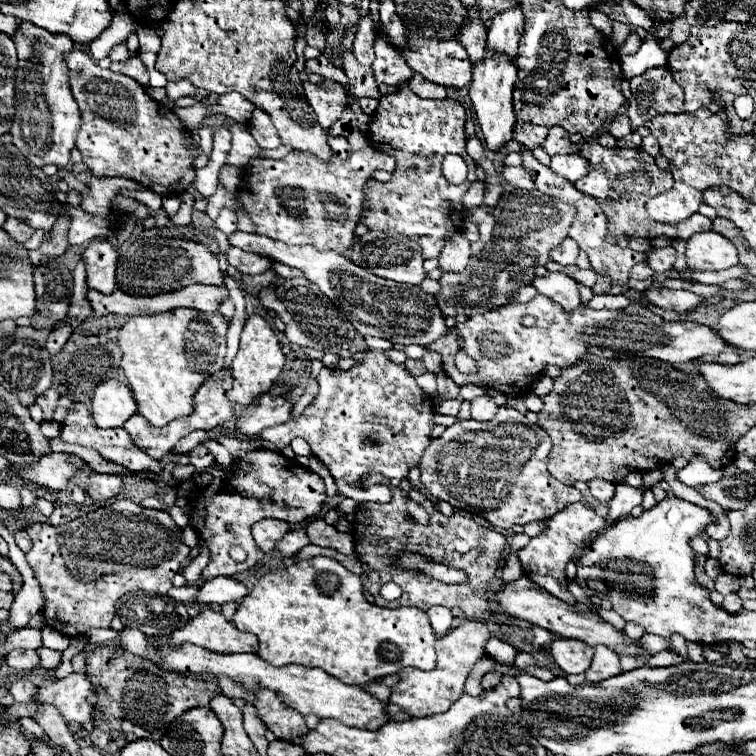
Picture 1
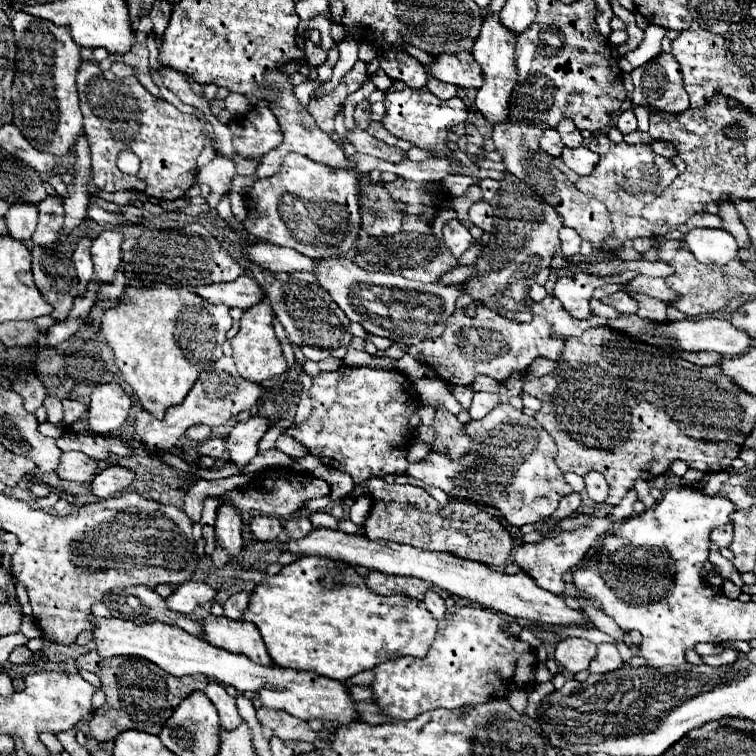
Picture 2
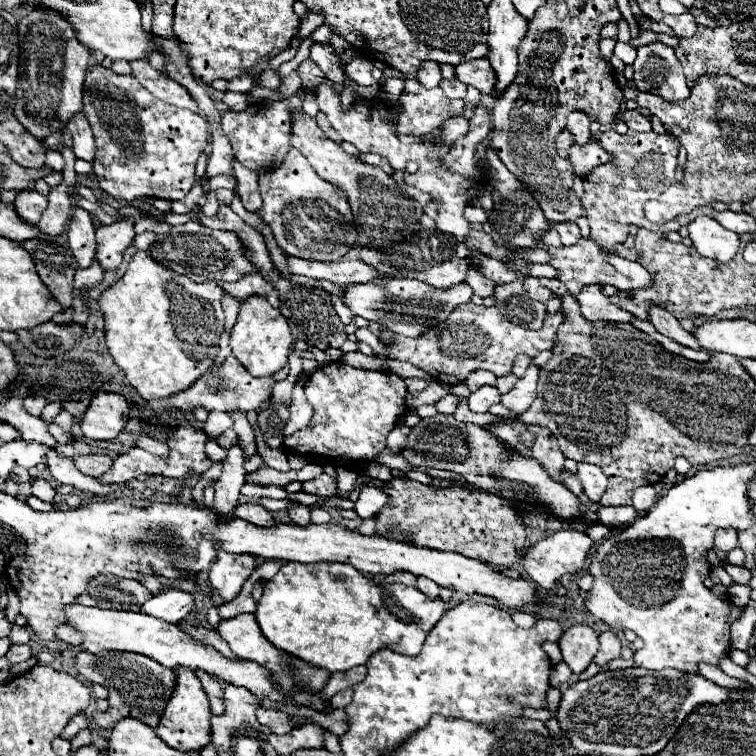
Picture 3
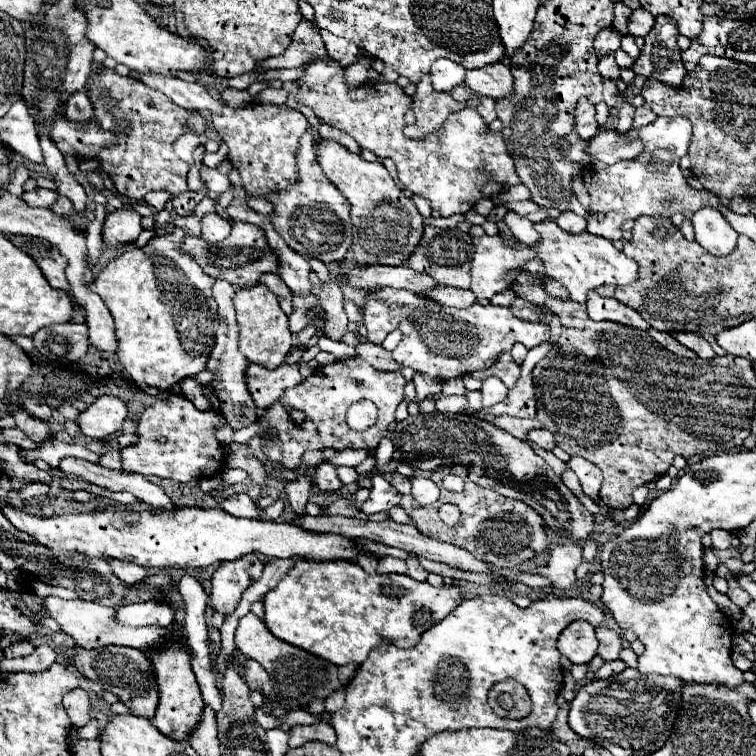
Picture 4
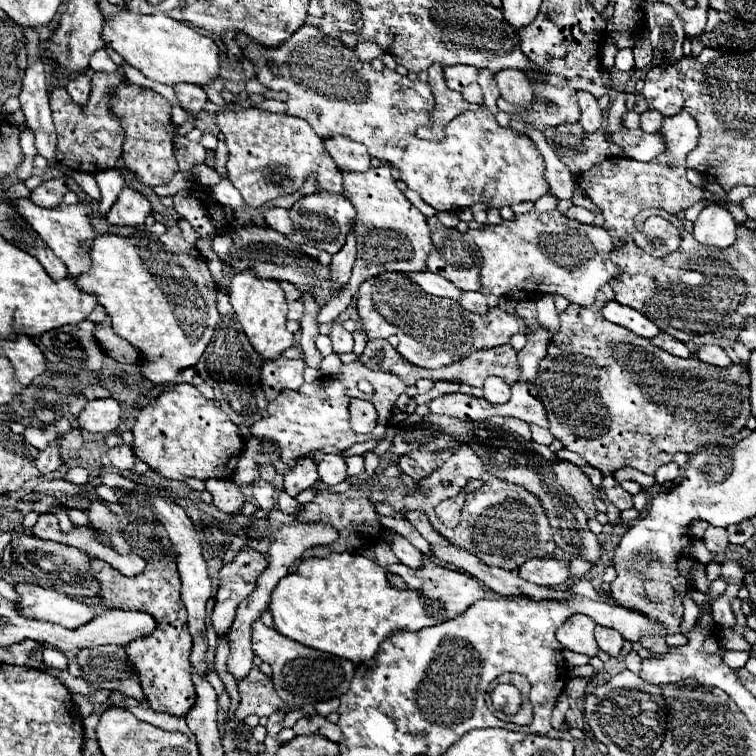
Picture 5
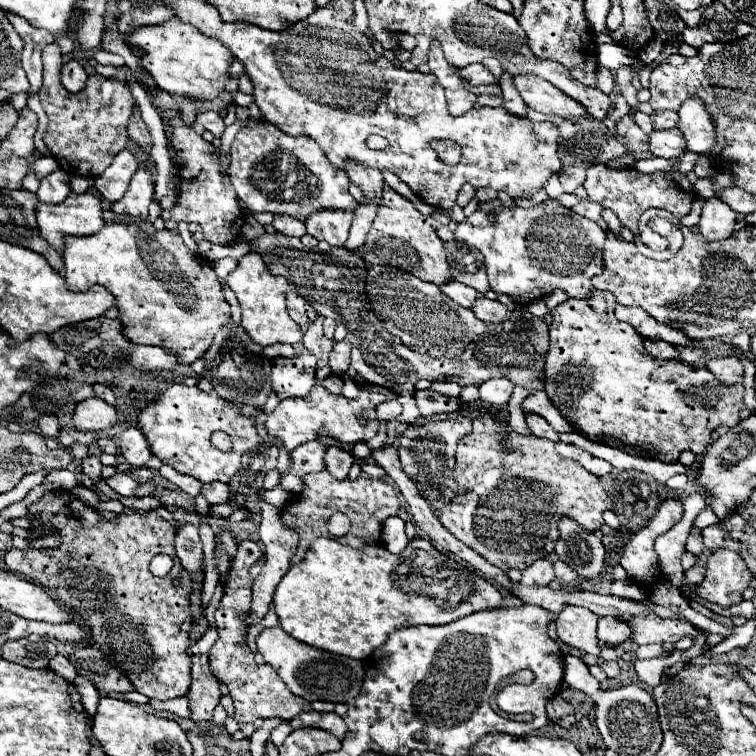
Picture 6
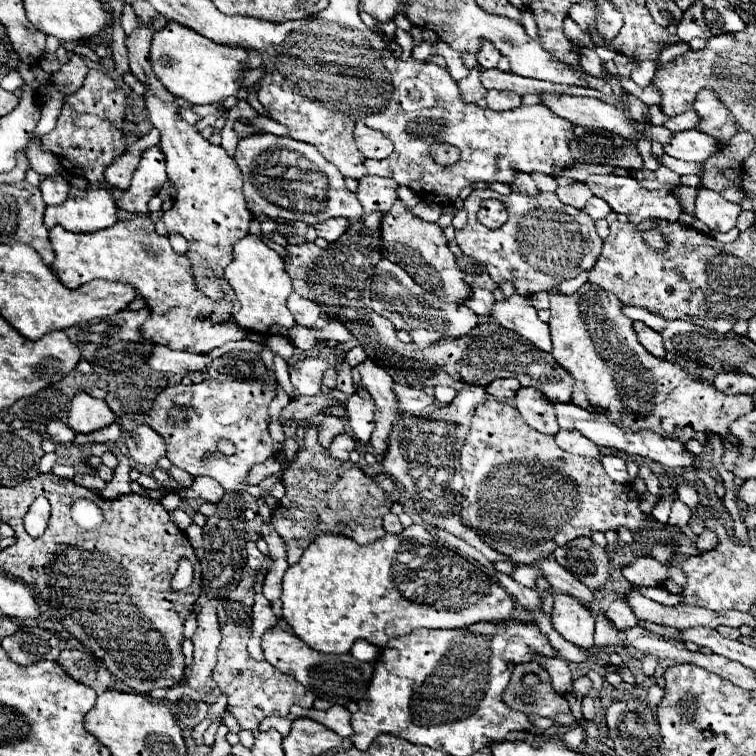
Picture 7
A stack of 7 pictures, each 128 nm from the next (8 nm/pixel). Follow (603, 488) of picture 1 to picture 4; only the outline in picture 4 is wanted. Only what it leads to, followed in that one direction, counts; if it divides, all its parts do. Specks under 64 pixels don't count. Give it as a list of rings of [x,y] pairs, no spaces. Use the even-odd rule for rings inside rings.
[[[572,456],[572,458],[568,460],[568,464],[570,464],[570,468],[576,472],[576,476],[580,478],[580,484],[582,484],[584,494],[598,502],[598,500],[600,500],[598,490],[600,490],[600,486],[602,486],[602,472],[600,472],[592,462],[588,462],[588,460],[580,458],[580,456]]]

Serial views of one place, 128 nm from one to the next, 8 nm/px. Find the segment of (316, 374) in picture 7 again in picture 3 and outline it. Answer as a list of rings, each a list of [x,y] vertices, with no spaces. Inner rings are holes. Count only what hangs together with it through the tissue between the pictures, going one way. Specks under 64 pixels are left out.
[[[228,356],[222,366],[210,368],[206,374],[202,374],[200,380],[196,380],[196,384],[192,384],[192,388],[186,388],[184,392],[172,396],[170,406],[176,406],[180,410],[194,410],[196,406],[204,406],[210,412],[212,410],[250,412],[250,410],[258,410],[258,406],[262,406],[272,396],[274,384],[276,384],[276,380],[272,376],[256,378],[234,356]],[[296,382],[294,384],[294,392],[292,392],[292,404],[290,404],[290,418],[288,418],[288,426],[294,428],[294,432],[298,432],[300,428],[304,428],[312,418],[312,406],[306,402],[304,398],[304,390],[302,384]]]

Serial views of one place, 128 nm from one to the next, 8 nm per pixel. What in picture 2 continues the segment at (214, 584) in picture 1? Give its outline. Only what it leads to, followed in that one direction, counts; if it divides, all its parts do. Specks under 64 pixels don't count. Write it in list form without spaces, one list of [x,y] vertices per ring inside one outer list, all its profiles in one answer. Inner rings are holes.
[[[184,582],[168,598],[166,606],[176,614],[190,614],[198,604],[204,604],[216,596],[216,590],[204,582]]]

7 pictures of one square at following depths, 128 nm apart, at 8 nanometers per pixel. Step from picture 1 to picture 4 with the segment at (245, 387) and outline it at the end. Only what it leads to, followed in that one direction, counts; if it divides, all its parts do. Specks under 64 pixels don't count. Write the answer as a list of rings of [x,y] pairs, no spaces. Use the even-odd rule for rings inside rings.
[[[260,282],[248,288],[236,288],[234,306],[240,326],[240,352],[250,362],[262,364],[270,370],[280,366],[292,348],[292,334],[288,330],[288,316],[282,312],[274,292],[270,292],[270,288]]]

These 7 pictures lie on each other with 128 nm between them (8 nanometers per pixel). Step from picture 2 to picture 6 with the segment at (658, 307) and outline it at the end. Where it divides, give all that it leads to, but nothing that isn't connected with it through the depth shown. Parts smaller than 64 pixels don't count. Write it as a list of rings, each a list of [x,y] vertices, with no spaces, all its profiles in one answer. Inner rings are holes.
[[[716,358],[706,364],[706,368],[720,380],[720,384],[742,384],[744,382],[744,366],[738,358]]]

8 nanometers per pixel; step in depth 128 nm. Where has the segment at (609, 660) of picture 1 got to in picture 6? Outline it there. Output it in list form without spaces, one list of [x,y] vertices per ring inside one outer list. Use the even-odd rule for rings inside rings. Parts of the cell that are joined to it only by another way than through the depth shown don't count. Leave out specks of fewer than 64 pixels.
[[[604,616],[598,620],[598,640],[610,642],[614,646],[620,646],[624,640],[628,640],[632,634],[632,628],[626,620]]]

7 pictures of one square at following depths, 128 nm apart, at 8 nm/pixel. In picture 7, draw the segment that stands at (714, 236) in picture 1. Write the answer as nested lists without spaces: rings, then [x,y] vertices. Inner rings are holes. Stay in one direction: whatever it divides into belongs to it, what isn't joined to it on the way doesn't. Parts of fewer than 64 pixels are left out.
[[[704,186],[698,188],[694,216],[702,220],[710,230],[718,230],[718,232],[732,230],[736,226],[736,218],[740,212],[742,208],[738,204],[724,200],[718,192],[712,192]]]

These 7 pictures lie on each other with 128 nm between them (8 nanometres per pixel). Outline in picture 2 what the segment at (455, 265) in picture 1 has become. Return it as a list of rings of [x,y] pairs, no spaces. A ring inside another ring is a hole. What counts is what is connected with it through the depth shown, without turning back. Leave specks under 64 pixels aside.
[[[452,218],[450,222],[444,224],[442,238],[444,238],[444,242],[448,244],[448,248],[452,250],[454,256],[462,256],[464,250],[472,242],[472,234],[468,232],[468,228],[458,218]]]

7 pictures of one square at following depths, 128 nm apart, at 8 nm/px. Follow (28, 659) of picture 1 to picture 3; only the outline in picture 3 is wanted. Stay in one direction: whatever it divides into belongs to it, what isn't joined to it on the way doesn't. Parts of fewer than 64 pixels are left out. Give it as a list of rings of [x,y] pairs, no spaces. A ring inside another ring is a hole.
[[[22,644],[22,646],[12,646],[12,648],[6,652],[6,658],[8,658],[10,662],[14,662],[14,664],[24,662],[24,660],[28,660],[30,656],[32,656],[32,648],[30,648],[28,644]]]

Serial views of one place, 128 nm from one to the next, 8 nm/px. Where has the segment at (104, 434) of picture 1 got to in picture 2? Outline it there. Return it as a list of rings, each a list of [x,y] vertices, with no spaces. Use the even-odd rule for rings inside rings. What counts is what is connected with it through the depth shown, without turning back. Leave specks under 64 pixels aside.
[[[84,420],[68,426],[66,434],[62,438],[58,438],[56,442],[58,442],[60,450],[80,450],[96,460],[106,460],[112,454],[118,454],[118,456],[130,454],[130,448],[122,442],[122,438],[98,436],[88,430]]]

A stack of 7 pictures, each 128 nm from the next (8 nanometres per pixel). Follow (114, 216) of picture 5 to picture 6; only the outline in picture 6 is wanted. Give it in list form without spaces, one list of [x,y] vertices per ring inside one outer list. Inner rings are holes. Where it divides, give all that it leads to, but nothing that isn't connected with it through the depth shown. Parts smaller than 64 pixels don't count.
[[[138,168],[136,174],[130,180],[128,192],[122,200],[112,204],[112,212],[116,214],[128,214],[146,220],[148,218],[148,206],[152,202],[154,184],[152,184],[152,172],[148,168]]]

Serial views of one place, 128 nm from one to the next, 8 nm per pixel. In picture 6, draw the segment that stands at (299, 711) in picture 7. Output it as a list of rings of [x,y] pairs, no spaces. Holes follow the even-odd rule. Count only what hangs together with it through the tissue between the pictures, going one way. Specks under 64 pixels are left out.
[[[300,712],[300,716],[294,716],[290,720],[292,728],[304,728],[304,726],[314,726],[314,728],[322,728],[332,732],[338,740],[342,740],[346,736],[346,724],[342,720],[342,716],[338,716],[336,712],[328,712],[328,714],[320,714],[320,712]]]

